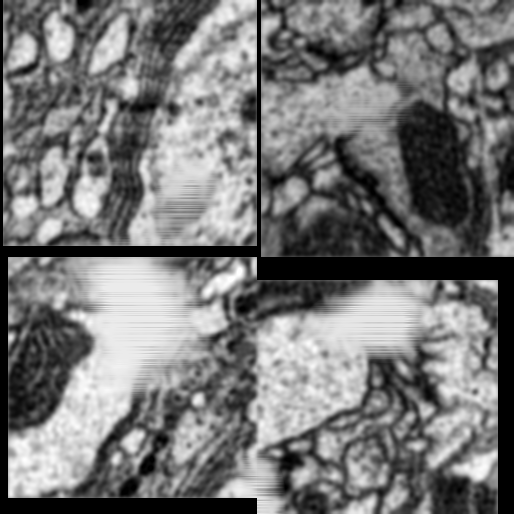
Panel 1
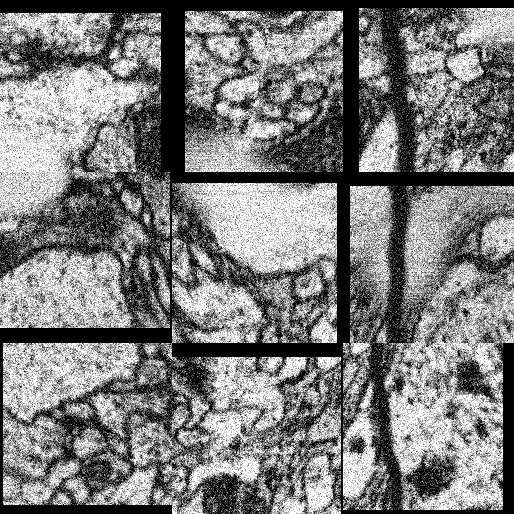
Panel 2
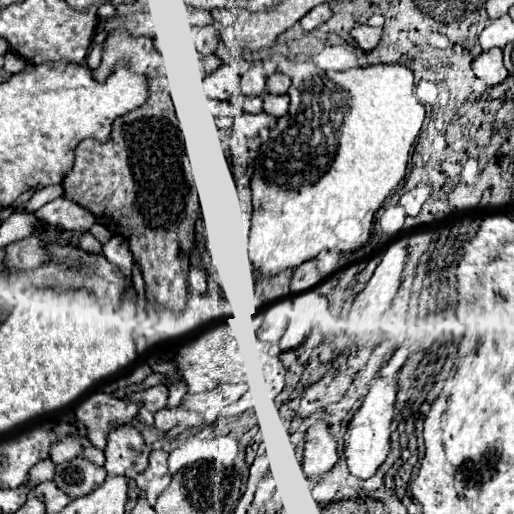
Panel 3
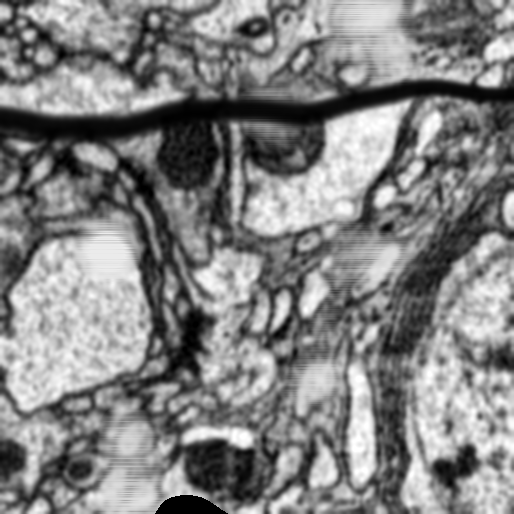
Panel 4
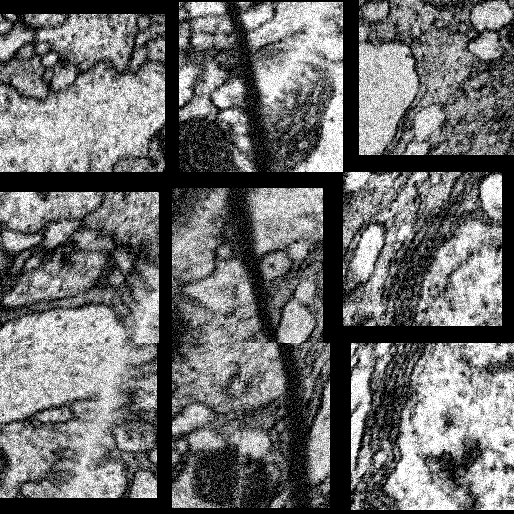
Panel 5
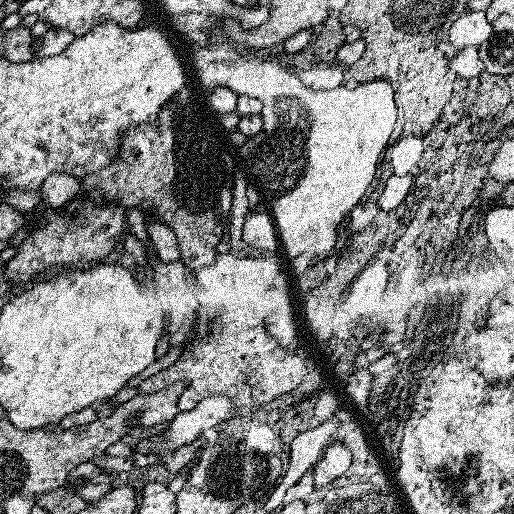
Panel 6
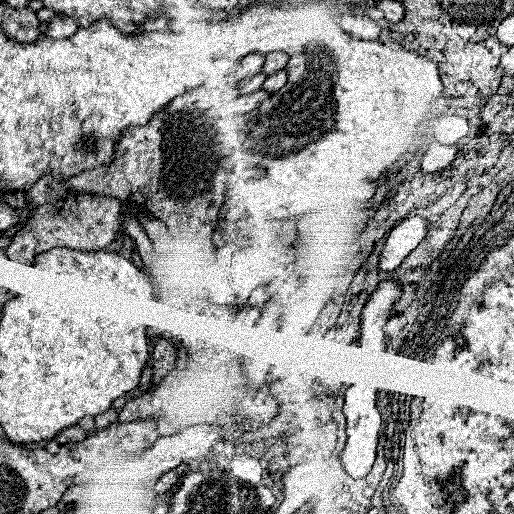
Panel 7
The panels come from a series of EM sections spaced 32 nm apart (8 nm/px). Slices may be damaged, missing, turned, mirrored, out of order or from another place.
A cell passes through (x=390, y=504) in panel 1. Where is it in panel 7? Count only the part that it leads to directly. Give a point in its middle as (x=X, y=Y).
(x=168, y=479)

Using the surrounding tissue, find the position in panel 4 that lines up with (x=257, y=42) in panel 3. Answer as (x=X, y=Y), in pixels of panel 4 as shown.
(x=255, y=85)

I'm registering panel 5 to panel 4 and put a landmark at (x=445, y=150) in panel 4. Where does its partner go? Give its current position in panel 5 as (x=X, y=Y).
(x=443, y=139)

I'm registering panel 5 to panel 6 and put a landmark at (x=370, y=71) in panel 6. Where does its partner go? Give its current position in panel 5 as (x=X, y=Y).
(x=394, y=33)

